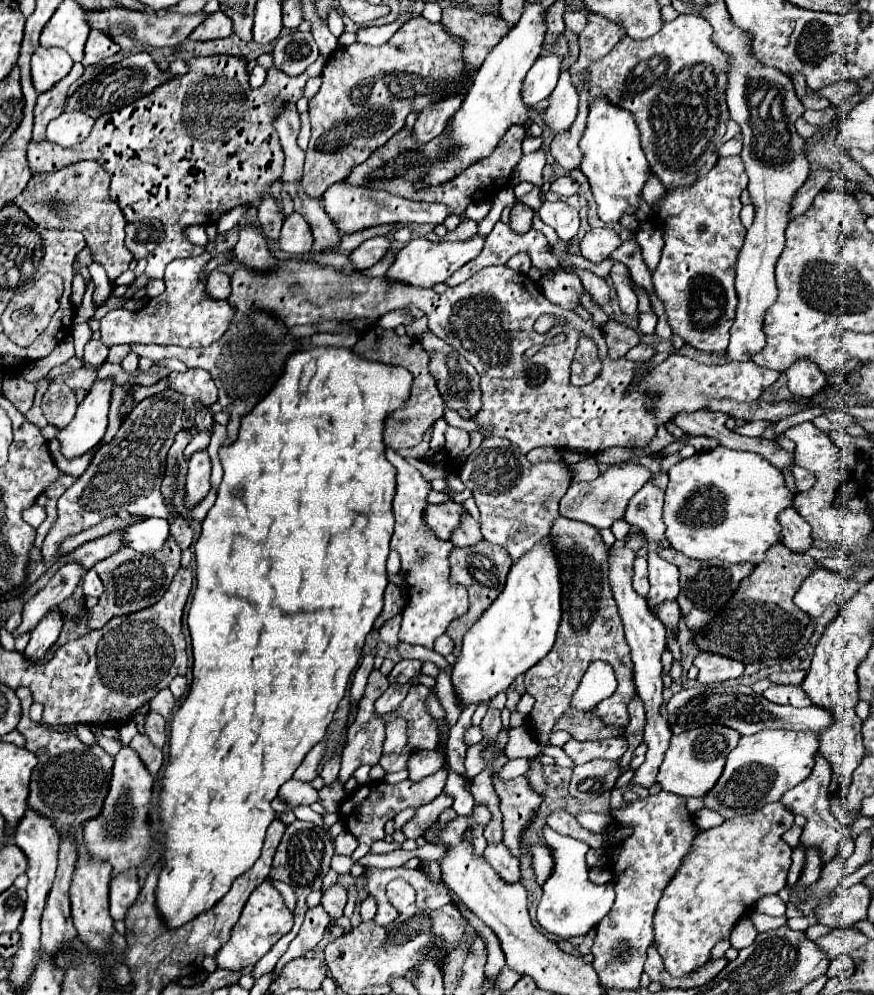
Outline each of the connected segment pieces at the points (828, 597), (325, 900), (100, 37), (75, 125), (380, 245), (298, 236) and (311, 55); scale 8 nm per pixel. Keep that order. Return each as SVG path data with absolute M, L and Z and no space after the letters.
M816 569L800 587L794 597L794 603L810 615L810 619L818 619L824 609L842 595L844 583L840 573L832 573L830 569Z
M340 883L330 885L322 893L322 907L328 911L328 915L342 915L344 907L346 907L346 901L348 901L346 889Z
M90 31L88 41L86 41L86 49L84 49L84 59L82 65L90 67L90 65L98 65L104 59L116 55L120 51L120 47L102 31Z
M64 111L58 119L54 119L48 125L46 137L52 143L58 143L62 147L74 147L82 143L94 125L94 119L88 117L82 111Z
M374 237L374 239L364 241L356 251L352 251L350 261L354 263L354 267L366 269L366 267L372 267L374 263L378 263L388 251L390 251L390 239Z
M292 213L284 219L282 231L280 231L280 249L284 253L290 253L292 257L304 257L308 259L312 251L312 233L308 223L302 219L302 215Z
M292 31L280 37L272 51L274 67L284 71L290 77L296 77L306 71L310 63L318 57L318 45L310 33Z

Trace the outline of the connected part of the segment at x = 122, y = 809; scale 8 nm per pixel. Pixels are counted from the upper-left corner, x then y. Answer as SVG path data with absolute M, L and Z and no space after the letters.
M122 743L116 759L110 781L110 791L104 801L100 817L88 821L84 825L84 845L94 859L106 859L114 867L114 873L138 869L138 865L146 859L152 837L148 829L148 809L152 799L152 783L154 777L142 763L140 755Z

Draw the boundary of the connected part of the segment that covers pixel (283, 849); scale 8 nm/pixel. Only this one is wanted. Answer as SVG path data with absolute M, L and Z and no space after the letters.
M294 821L286 827L284 831L284 837L276 849L276 855L274 855L274 863L272 863L272 871L270 871L270 879L278 879L278 881L284 881L288 883L294 893L296 893L296 909L294 909L294 927L288 935L284 935L270 951L268 955L264 955L264 959L260 959L252 971L252 975L258 979L262 977L264 973L272 971L278 963L278 959L282 957L282 953L288 949L290 941L298 935L298 929L304 921L304 915L308 911L308 905L306 905L306 897L310 891L314 889L320 889L322 887L322 877L330 871L330 859L334 855L334 847L330 843L330 839L324 835L324 831L312 823L306 823L306 821Z

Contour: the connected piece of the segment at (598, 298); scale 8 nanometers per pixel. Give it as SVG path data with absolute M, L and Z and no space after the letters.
M572 269L572 271L582 279L584 289L592 295L592 299L596 301L596 305L602 307L602 305L608 301L608 295L610 295L608 283L606 283L602 277L596 277L596 275L590 273L590 271L582 271L582 269Z

